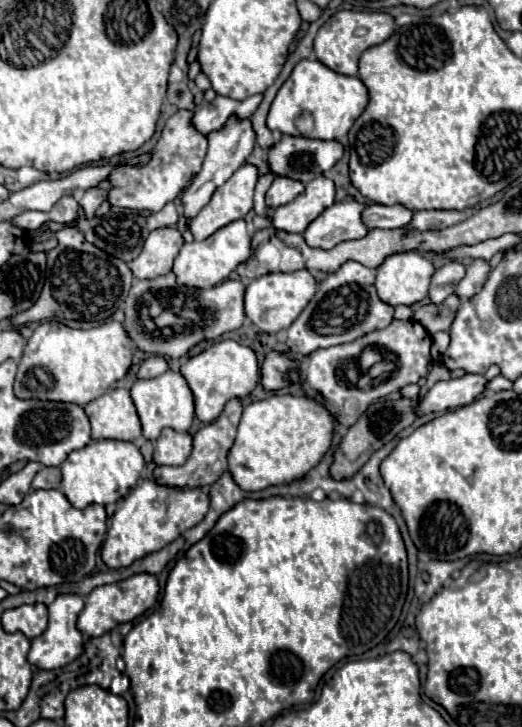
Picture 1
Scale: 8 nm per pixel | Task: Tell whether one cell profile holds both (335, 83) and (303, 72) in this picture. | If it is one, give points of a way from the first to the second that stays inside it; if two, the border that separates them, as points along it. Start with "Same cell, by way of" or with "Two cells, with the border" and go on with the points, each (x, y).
Same cell, by way of (316, 85)

